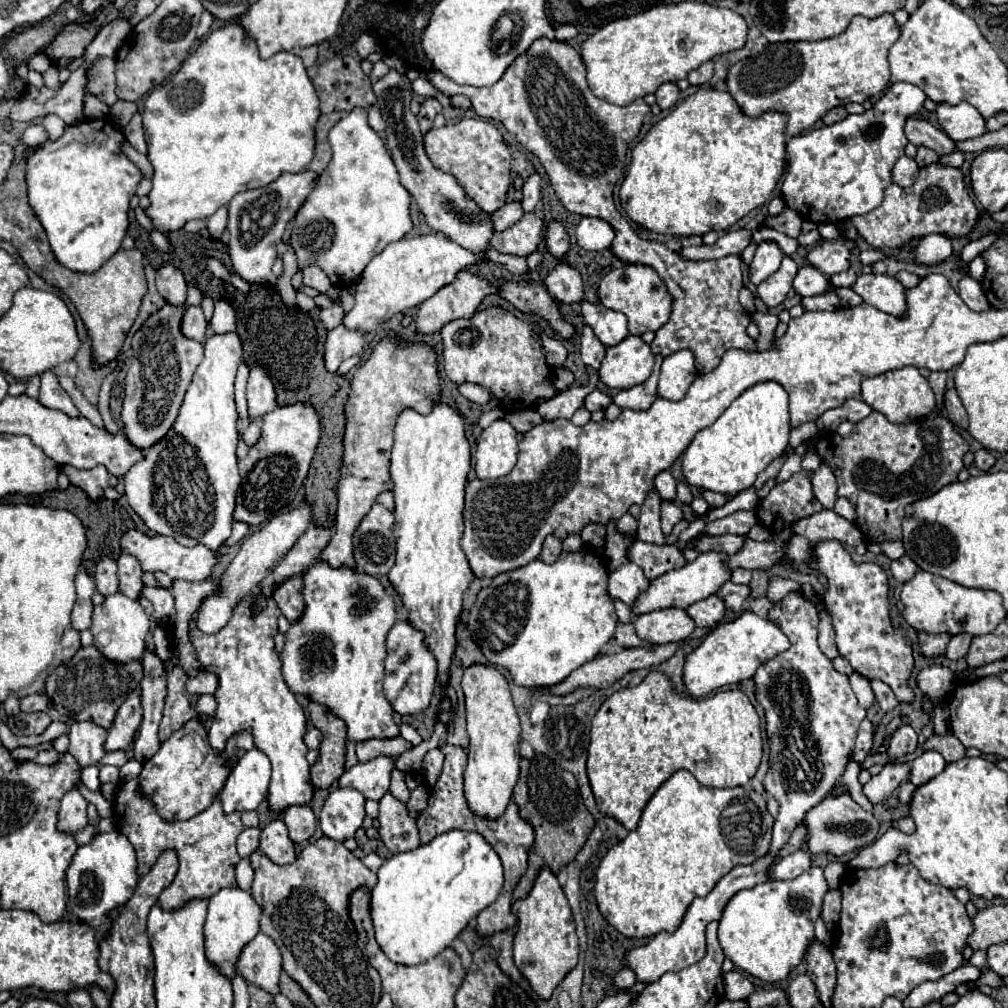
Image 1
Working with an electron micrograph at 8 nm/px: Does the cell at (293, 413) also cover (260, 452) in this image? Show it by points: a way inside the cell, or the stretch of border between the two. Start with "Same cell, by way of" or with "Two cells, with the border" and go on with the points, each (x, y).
Same cell, by way of (288, 428)

